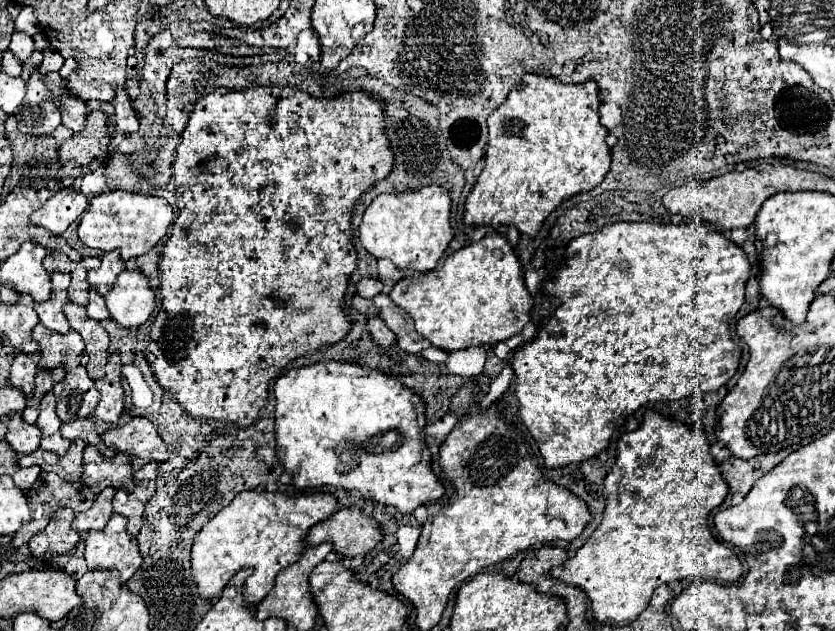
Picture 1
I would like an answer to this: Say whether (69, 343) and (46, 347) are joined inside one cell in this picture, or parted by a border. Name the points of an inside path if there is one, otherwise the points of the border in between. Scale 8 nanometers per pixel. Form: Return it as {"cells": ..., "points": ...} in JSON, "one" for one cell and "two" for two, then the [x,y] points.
{"cells":"one","points":[[57,347]]}

